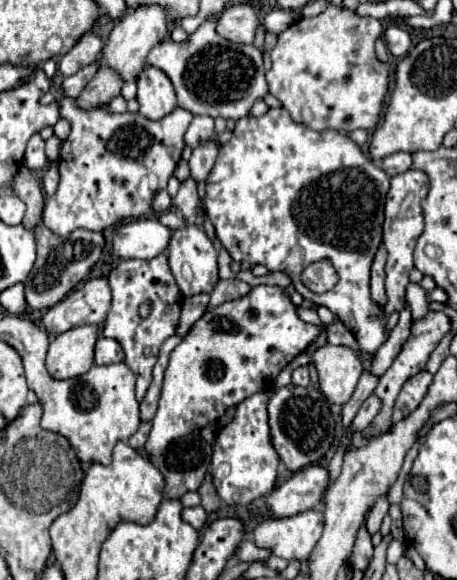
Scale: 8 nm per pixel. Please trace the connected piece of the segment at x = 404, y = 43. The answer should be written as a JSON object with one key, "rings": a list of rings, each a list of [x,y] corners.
{"rings":[[[388,25],[388,27],[384,29],[384,41],[386,41],[388,51],[390,51],[394,57],[404,57],[404,55],[408,53],[410,45],[412,45],[410,35],[408,35],[404,29],[396,27],[396,25]]]}

